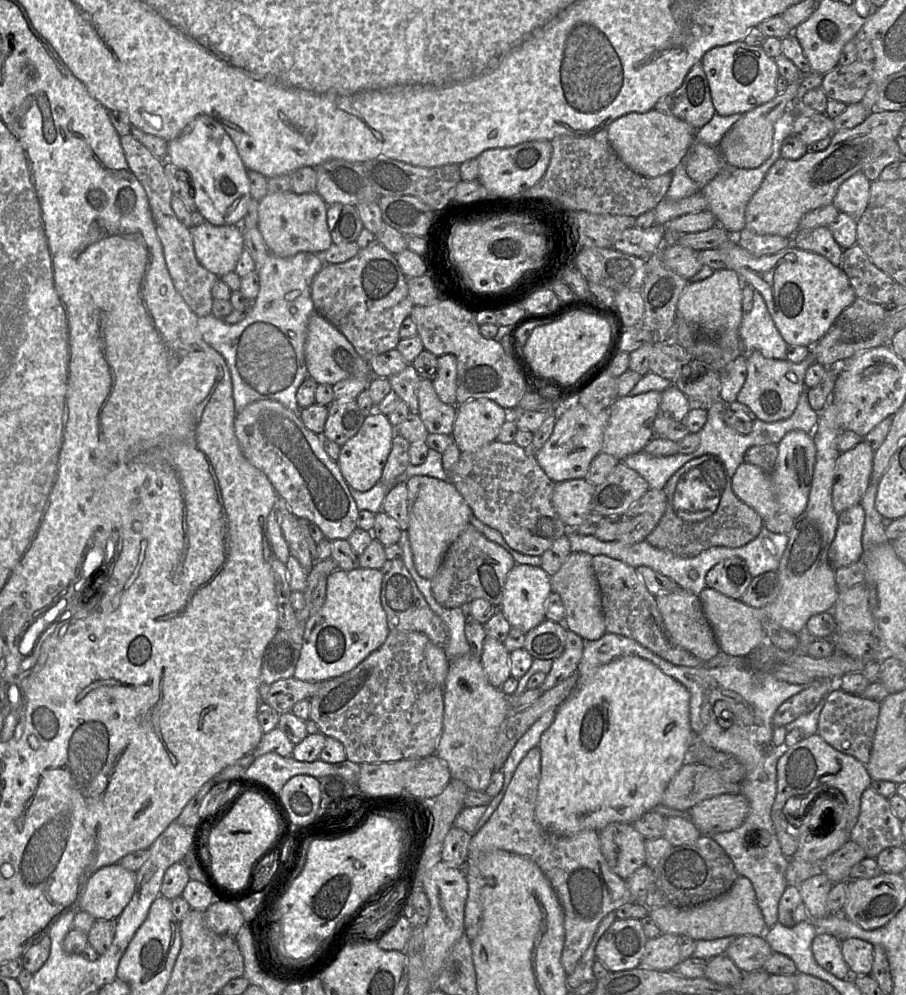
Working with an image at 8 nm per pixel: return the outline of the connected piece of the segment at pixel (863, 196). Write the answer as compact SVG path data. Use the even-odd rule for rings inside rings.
M859 171L840 185L832 203L857 221L867 208L870 186L871 181Z

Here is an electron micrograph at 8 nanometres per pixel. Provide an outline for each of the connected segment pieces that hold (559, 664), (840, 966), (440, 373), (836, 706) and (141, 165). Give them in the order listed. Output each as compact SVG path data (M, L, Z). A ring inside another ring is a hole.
M567 629L564 650L560 656L553 660L550 672L546 675L544 683L539 687L542 693L547 692L577 671L583 650L583 639Z
M818 933L812 941L815 961L839 979L849 978L851 971L841 952L841 941L827 933Z
M446 354L437 359L437 373L432 380L439 399L448 405L458 405L457 390L457 359L453 354Z
M833 688L819 715L818 734L836 750L853 756L863 764L870 758L880 712L880 703Z
M132 134L121 136L120 142L130 170L146 192L156 233L162 245L165 263L177 292L198 317L212 314L214 300L212 297L212 287L220 278L205 269L198 262L194 252L190 229L178 220L171 207L173 192L170 181L164 171L164 161L167 161L167 159L155 157Z

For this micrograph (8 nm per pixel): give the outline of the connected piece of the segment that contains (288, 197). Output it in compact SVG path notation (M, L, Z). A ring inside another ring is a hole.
M316 192L268 193L259 201L258 229L270 253L290 257L299 252L325 252L332 239L327 225L328 205Z

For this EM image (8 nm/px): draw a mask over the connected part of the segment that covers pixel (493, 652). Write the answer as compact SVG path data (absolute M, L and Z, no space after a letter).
M486 636L481 663L489 682L497 688L511 677L509 653L503 642Z

